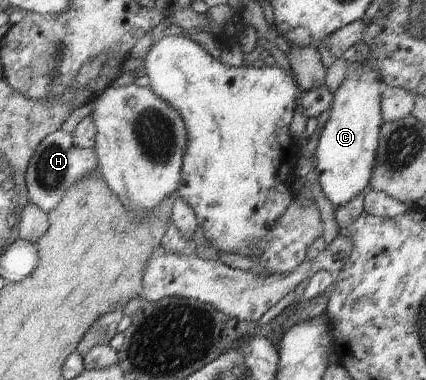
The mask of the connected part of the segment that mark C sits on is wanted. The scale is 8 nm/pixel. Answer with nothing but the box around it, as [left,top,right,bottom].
[315,60,384,207]

